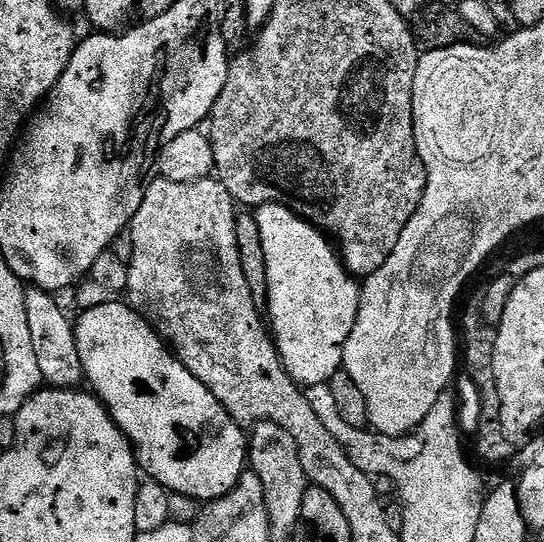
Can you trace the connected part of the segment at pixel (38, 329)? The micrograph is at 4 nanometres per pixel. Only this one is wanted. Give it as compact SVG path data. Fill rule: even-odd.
M31 288L26 291L25 298L25 316L29 319L29 340L31 341L31 356L34 369L44 378L48 387L56 390L73 390L84 385L83 365L81 356L77 352L77 340L75 339L75 328L72 319L67 319L65 311L59 307L59 302L54 293Z

